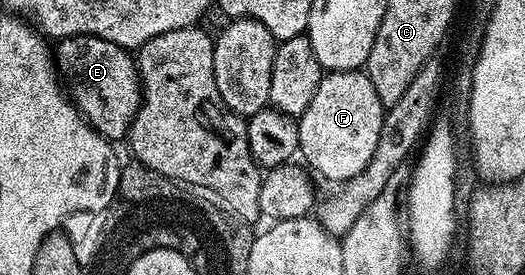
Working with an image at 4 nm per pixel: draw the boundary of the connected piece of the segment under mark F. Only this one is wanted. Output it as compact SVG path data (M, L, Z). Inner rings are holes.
M366 70L326 72L317 85L317 93L313 93L313 101L309 101L309 109L297 119L298 154L301 159L303 155L302 162L312 172L315 170L317 174L332 179L335 185L357 177L357 173L373 161L377 141L381 138L384 110L381 97L377 97L377 89L373 89L373 81L369 81Z

